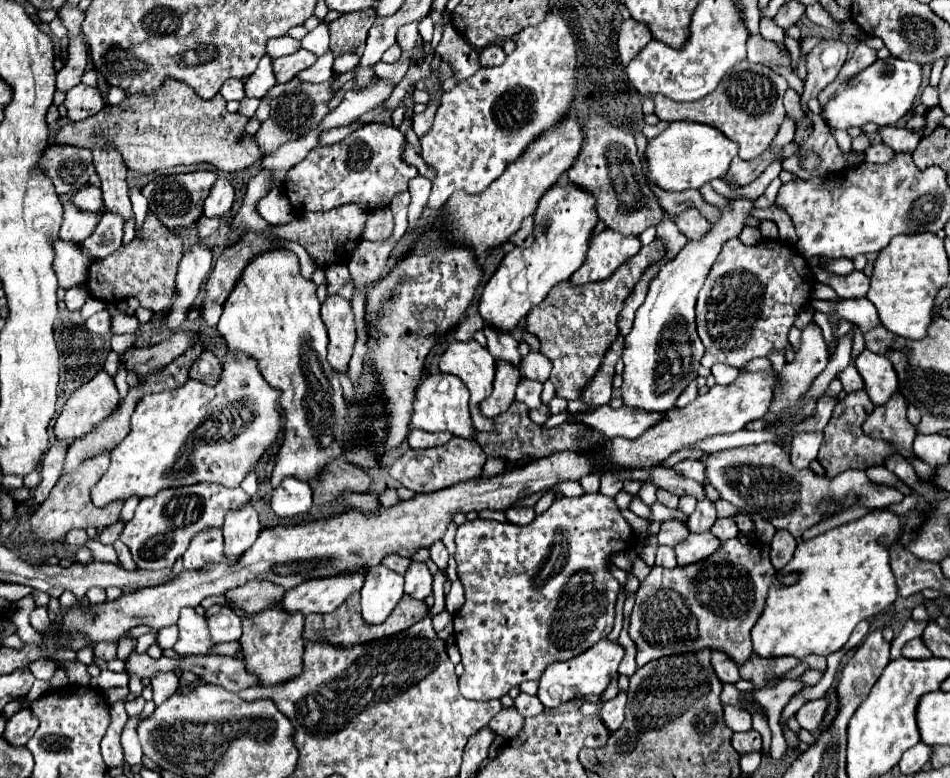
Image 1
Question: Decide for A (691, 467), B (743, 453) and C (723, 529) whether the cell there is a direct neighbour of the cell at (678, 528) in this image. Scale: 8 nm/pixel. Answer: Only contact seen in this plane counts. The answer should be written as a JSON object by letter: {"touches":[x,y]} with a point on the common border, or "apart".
{"A":"apart","B":"apart","C":"apart"}

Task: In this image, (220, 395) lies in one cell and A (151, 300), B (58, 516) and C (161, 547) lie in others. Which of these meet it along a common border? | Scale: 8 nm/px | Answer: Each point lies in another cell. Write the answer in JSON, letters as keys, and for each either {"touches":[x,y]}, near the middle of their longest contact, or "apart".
{"A":"apart","B":{"touches":[97,482]},"C":{"touches":[191,484]}}

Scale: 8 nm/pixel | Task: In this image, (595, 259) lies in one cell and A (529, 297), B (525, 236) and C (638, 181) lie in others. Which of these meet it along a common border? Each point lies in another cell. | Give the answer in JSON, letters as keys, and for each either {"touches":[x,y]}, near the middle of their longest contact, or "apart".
{"A":{"touches":[585,258]},"B":"apart","C":{"touches":[621,232]}}

